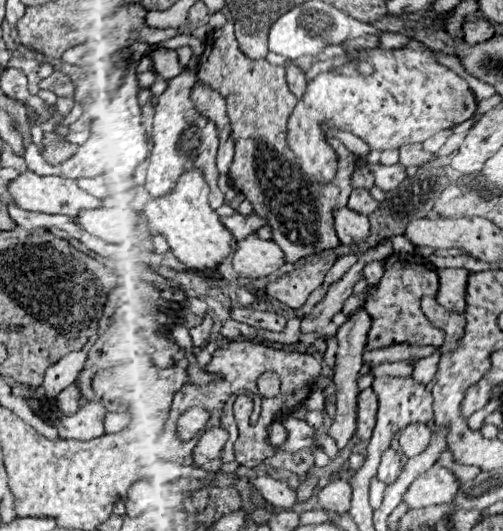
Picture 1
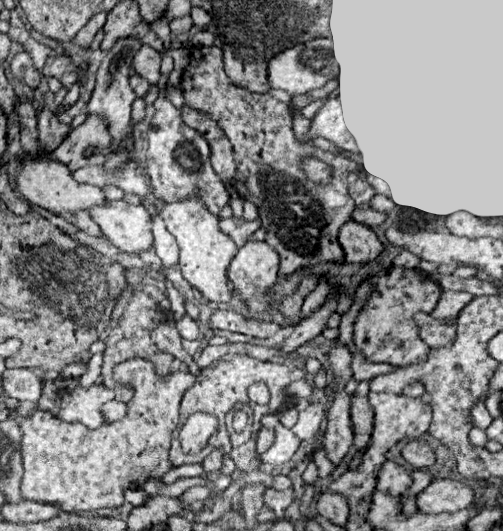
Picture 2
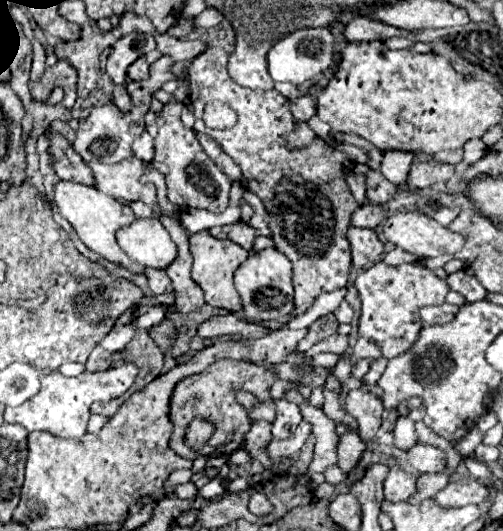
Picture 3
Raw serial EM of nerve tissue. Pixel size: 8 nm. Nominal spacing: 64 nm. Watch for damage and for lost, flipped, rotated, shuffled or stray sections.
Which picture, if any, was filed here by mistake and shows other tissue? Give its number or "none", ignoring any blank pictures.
none

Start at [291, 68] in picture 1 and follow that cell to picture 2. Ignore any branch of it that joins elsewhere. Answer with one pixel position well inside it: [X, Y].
[300, 123]

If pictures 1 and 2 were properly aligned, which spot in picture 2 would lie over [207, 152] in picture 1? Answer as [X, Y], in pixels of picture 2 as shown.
[204, 158]

